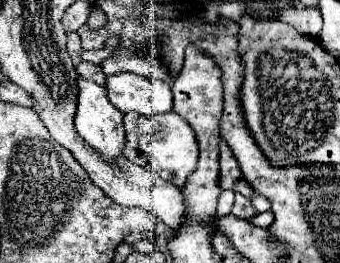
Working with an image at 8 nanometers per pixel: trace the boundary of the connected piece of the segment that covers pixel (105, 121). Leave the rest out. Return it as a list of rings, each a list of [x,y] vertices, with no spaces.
[[[79,76],[77,78],[77,88],[79,88],[79,92],[77,92],[77,110],[75,110],[73,120],[75,120],[75,128],[77,128],[79,136],[89,146],[93,146],[103,156],[103,160],[107,160],[107,162],[123,158],[121,156],[121,150],[123,150],[123,114],[109,102],[103,86]]]

